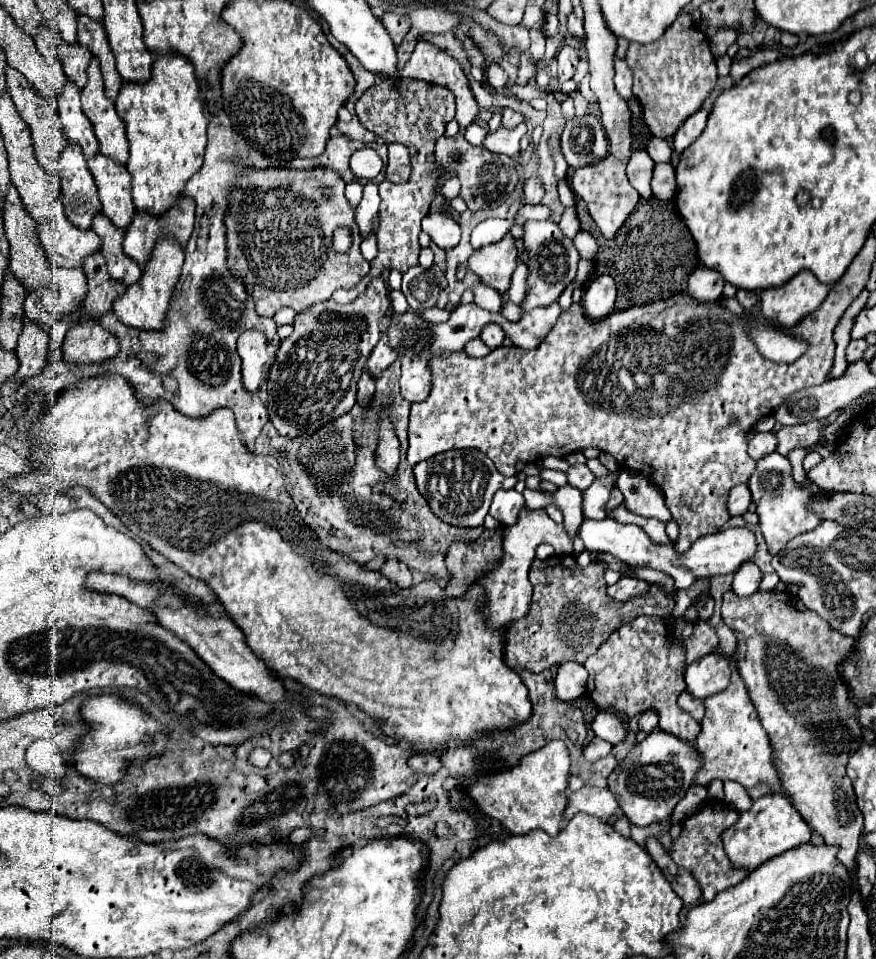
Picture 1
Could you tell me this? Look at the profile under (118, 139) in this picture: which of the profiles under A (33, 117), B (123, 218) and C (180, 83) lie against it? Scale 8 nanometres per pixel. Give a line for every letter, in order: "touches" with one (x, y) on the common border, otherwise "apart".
A: apart
B: touches (111, 157)
C: touches (125, 130)

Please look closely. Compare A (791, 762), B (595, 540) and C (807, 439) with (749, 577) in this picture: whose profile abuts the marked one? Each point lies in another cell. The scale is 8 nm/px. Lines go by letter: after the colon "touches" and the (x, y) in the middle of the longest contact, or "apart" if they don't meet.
A: touches (742, 596)
B: touches (742, 564)
C: apart

